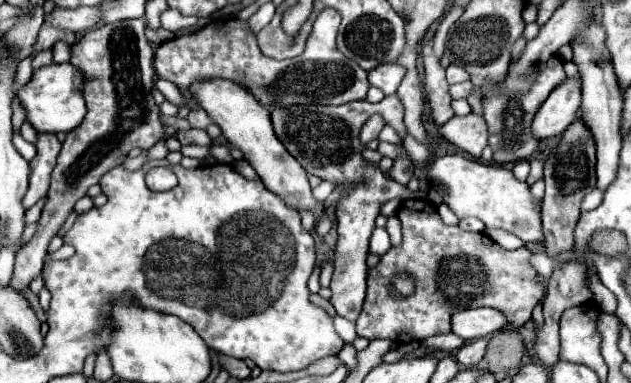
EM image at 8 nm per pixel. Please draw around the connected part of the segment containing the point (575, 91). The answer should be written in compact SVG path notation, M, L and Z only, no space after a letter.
M566 79L562 87L556 87L542 103L532 121L532 135L536 139L548 139L560 135L574 119L580 107L580 83Z

